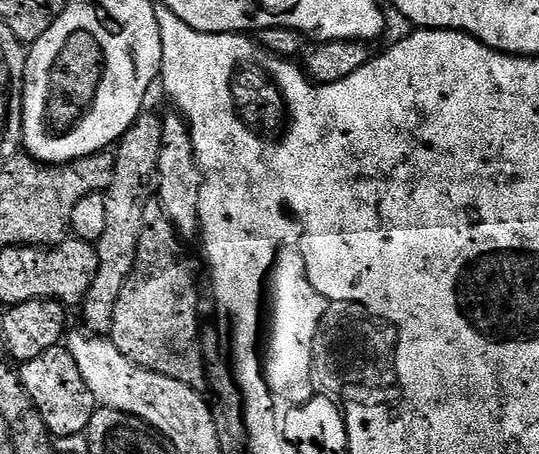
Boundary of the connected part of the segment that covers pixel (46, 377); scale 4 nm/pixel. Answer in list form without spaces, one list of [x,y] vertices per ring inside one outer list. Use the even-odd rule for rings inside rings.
[[[61,345],[42,353],[42,357],[34,357],[34,361],[19,368],[18,374],[20,384],[32,398],[37,413],[53,436],[83,435],[87,432],[90,417],[98,404],[94,393],[86,389],[86,381],[82,381],[82,373],[78,373],[78,365],[67,346]]]

